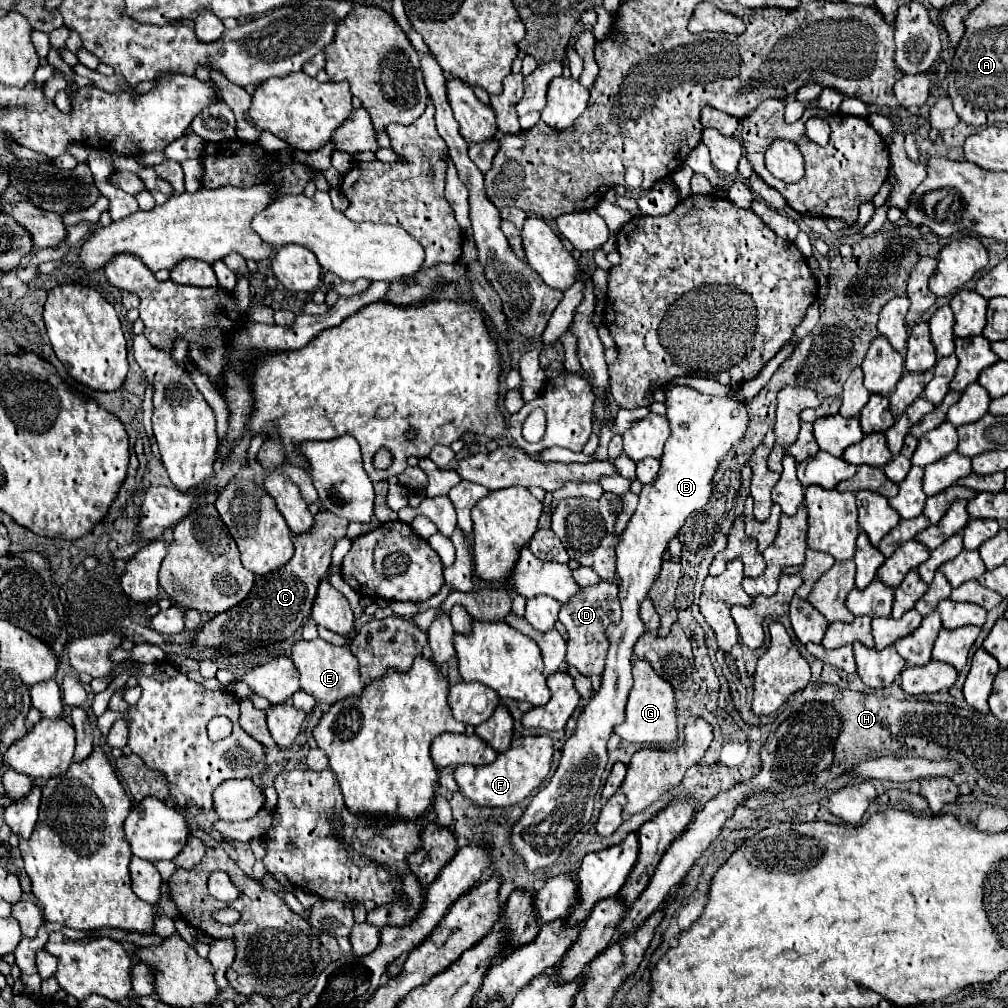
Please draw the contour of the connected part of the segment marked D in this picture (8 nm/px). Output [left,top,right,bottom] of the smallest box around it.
[560,580,620,676]

